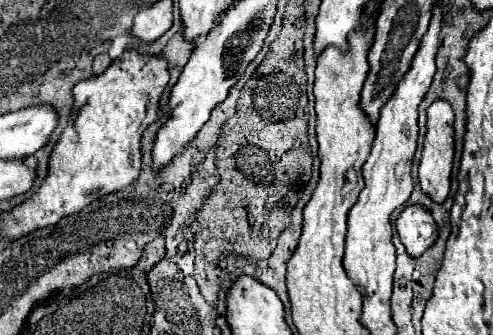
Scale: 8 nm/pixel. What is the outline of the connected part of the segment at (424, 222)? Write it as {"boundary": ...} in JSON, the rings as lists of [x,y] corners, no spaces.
{"boundary":[[[422,205],[406,207],[396,219],[396,229],[408,255],[414,259],[420,257],[438,239],[438,225],[430,211]]]}

